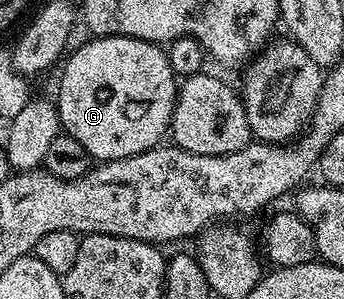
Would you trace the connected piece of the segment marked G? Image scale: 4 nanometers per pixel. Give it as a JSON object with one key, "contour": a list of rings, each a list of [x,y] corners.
{"contour":[[[96,37],[88,40],[92,41],[86,42],[81,49],[73,48],[72,58],[70,53],[63,62],[60,94],[54,97],[63,132],[78,139],[89,158],[100,163],[121,161],[157,148],[169,132],[178,92],[178,74],[170,67],[167,52],[157,42],[137,37]]]}

